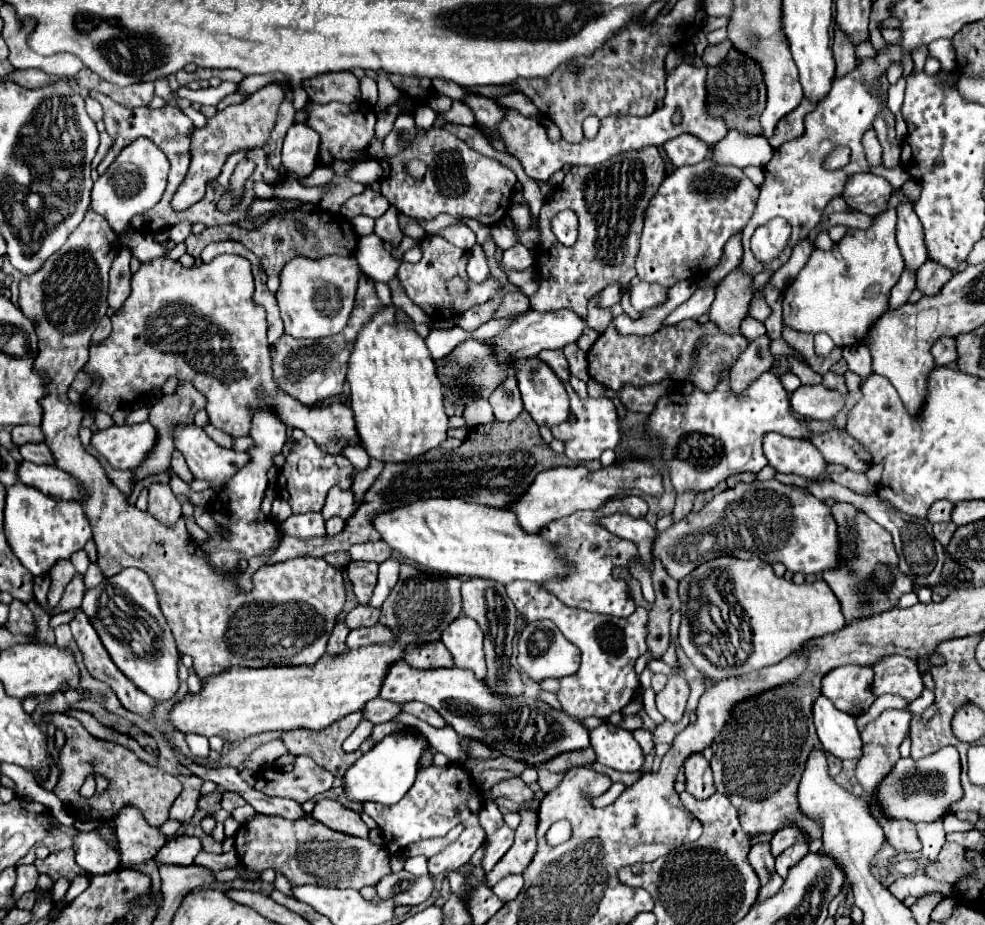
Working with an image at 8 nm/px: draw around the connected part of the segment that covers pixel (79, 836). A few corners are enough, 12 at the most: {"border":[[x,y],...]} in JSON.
{"border":[[76,831],[76,863],[90,875],[118,869],[114,851],[96,831]]}

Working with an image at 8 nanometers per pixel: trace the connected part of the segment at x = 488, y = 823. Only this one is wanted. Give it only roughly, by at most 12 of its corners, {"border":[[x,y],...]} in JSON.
{"border":[[494,803],[482,807],[486,833],[482,869],[488,873],[512,847],[514,831]]}

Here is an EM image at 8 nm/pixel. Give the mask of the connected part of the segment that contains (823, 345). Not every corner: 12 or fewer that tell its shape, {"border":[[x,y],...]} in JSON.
{"border":[[828,333],[814,335],[816,355],[828,357],[836,343]]}

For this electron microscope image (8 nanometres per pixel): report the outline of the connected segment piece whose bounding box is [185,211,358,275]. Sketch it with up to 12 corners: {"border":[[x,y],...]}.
{"border":[[340,213],[272,217],[260,229],[206,227],[186,240],[240,241],[266,275],[296,255],[350,257],[358,235]]}

